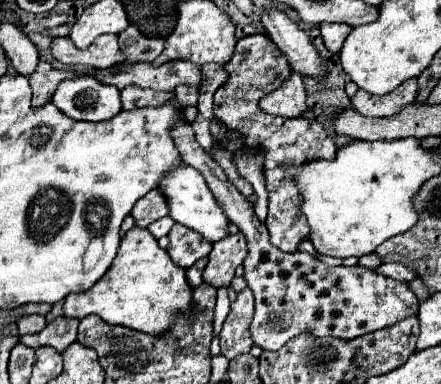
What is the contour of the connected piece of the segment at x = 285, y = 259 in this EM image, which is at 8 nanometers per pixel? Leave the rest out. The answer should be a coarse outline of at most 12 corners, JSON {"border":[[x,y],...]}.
{"border":[[172,138],[248,240],[250,334],[354,340],[418,314],[408,284],[276,250],[252,204],[196,142]]}

